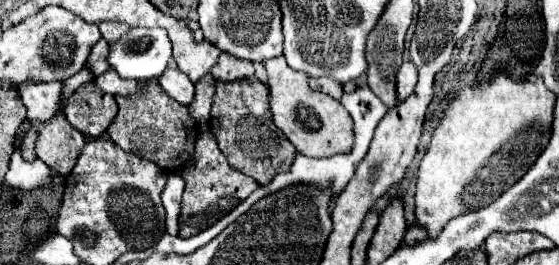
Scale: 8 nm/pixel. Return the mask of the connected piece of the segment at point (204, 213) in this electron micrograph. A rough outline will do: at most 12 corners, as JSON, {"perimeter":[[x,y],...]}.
{"perimeter":[[212,132],[196,138],[180,236],[216,224],[256,180],[232,168]]}

